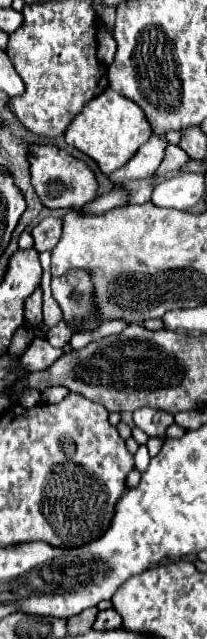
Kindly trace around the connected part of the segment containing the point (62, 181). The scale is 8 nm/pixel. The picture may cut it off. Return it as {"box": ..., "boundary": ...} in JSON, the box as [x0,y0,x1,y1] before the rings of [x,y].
{"box":[27,144,97,208],"boundary":[[[31,144],[27,152],[29,170],[31,170],[31,184],[47,208],[81,208],[95,198],[97,180],[95,174],[87,168],[85,162],[73,158],[63,148],[53,144]]]}

